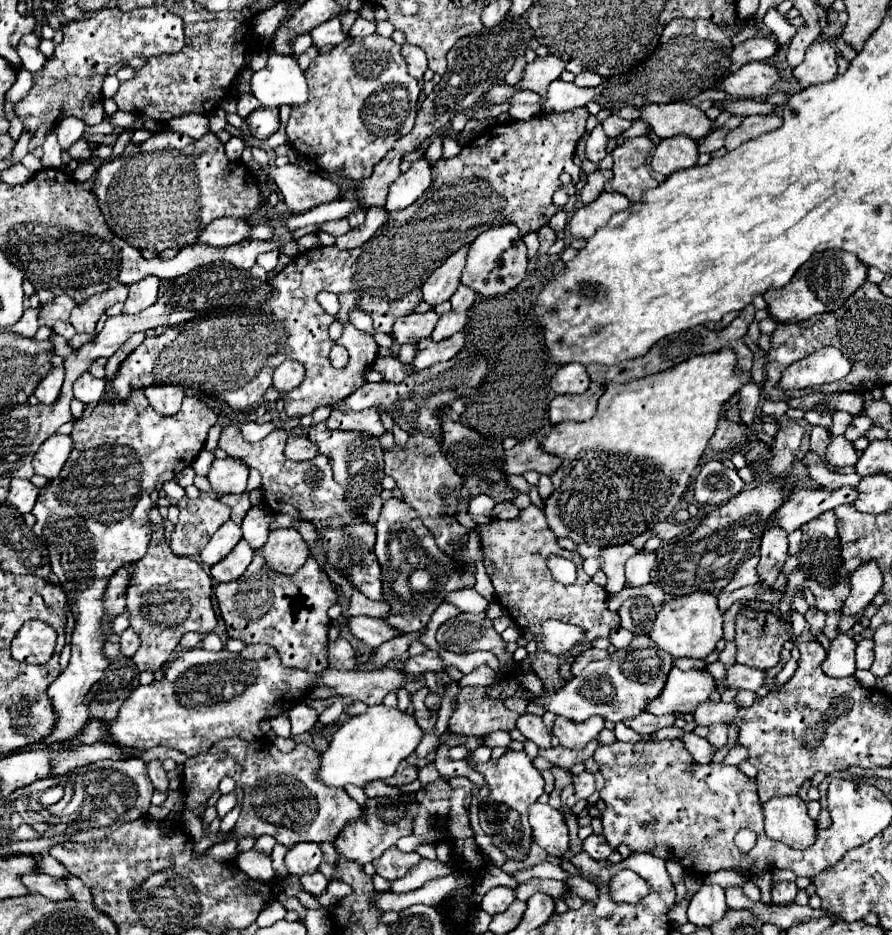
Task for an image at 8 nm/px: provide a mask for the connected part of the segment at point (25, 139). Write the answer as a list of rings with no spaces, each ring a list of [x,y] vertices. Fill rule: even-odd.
[[[23,130],[23,134],[19,136],[19,140],[17,140],[17,146],[13,148],[13,158],[15,158],[15,162],[21,162],[21,158],[29,152],[29,142],[31,142],[31,138],[33,138],[33,134],[29,132],[29,130]]]

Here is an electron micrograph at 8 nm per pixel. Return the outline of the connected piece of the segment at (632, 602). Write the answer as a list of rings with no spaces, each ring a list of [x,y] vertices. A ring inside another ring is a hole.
[[[643,596],[629,598],[619,608],[621,626],[631,630],[633,634],[649,634],[657,612],[659,612],[659,606],[653,606],[651,600],[643,598]]]

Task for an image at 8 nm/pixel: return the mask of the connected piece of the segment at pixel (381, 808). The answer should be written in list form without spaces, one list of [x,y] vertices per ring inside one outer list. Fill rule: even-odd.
[[[379,796],[379,798],[367,798],[363,806],[363,816],[359,820],[353,820],[339,832],[335,838],[335,848],[339,854],[345,858],[357,862],[357,864],[367,864],[379,858],[389,846],[393,846],[401,836],[409,836],[413,832],[413,820],[417,818],[417,802],[409,802],[391,796]]]

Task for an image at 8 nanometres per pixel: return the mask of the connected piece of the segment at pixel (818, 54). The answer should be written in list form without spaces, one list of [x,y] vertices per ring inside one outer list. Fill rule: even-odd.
[[[815,42],[809,46],[805,60],[793,68],[793,76],[801,88],[823,84],[837,74],[837,52],[829,42]]]

